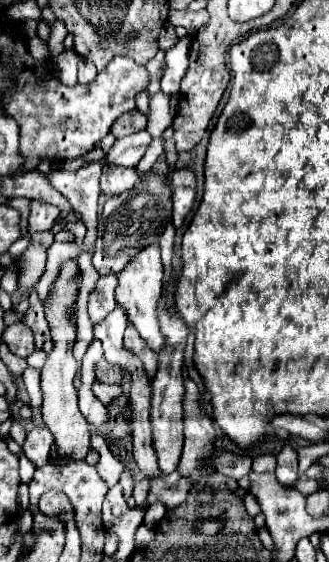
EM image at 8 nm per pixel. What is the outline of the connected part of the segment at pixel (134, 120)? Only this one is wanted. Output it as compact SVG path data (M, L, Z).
M135 109L135 113L123 113L123 117L119 117L119 121L115 121L115 125L111 127L111 133L117 137L121 135L131 135L137 133L141 129L145 129L147 125L147 115L141 113L139 109Z

